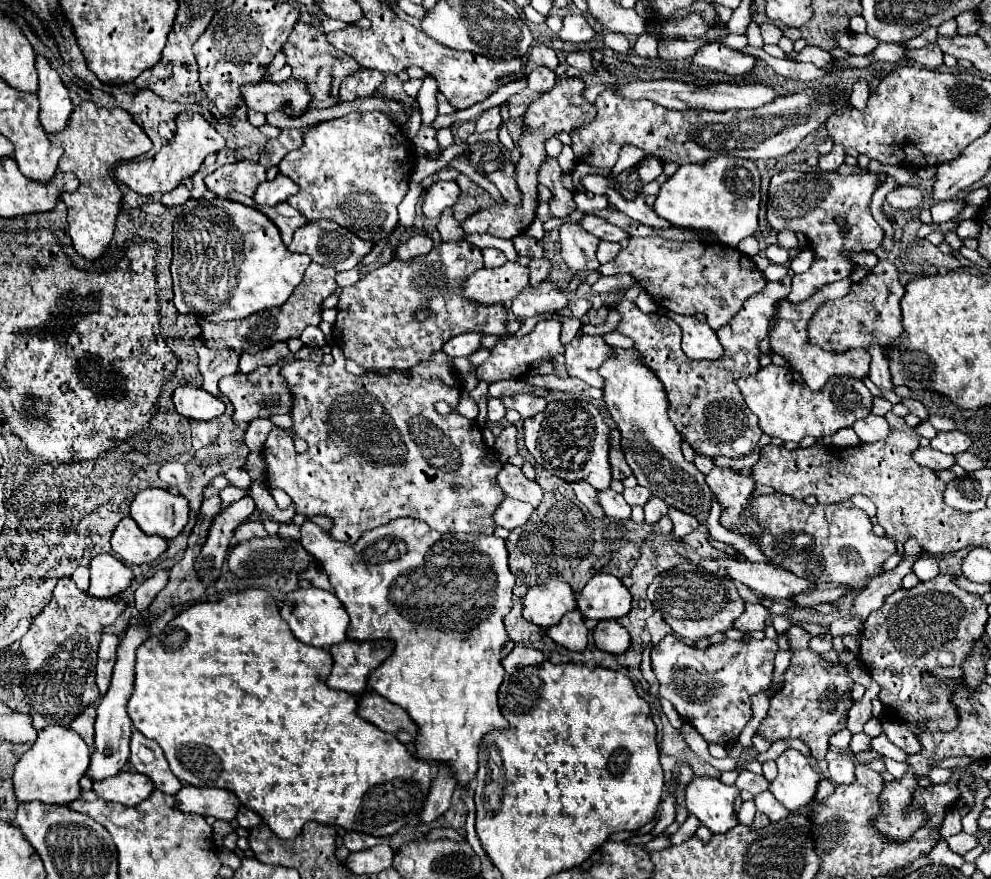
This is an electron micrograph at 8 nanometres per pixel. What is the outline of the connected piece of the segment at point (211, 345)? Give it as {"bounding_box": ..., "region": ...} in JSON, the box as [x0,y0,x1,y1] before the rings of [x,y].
{"bounding_box":[198,263,338,353],"region":[[[310,263],[302,283],[280,309],[266,309],[264,313],[256,313],[240,321],[224,321],[224,323],[210,323],[206,319],[198,319],[198,325],[202,327],[200,339],[204,341],[204,345],[208,345],[208,349],[236,349],[242,353],[258,353],[278,341],[300,337],[308,325],[318,325],[322,321],[320,305],[338,287],[334,275],[336,275],[334,269]]]}

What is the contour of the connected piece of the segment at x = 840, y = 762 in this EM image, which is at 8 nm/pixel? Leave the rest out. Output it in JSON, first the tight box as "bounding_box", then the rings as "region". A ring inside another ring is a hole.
{"bounding_box":[828,759,854,785],"region":[[[834,759],[828,763],[828,773],[830,773],[830,779],[838,785],[846,785],[846,783],[852,783],[854,779],[854,763],[852,761],[846,761],[846,759]]]}

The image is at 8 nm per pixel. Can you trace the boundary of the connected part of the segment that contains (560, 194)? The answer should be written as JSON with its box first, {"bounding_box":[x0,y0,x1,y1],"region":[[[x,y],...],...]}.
{"bounding_box":[550,189,576,217],"region":[[[560,189],[560,191],[554,191],[552,193],[552,201],[550,201],[550,215],[552,217],[570,215],[574,209],[576,209],[576,203],[574,203],[570,191]]]}

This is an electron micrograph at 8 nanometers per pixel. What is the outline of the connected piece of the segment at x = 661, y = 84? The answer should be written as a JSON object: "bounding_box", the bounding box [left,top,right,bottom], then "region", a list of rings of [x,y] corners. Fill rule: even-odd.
{"bounding_box":[616,79,778,111],"region":[[[660,79],[660,81],[632,81],[624,83],[616,93],[622,93],[626,99],[650,99],[654,103],[660,103],[666,109],[676,111],[688,111],[688,109],[706,109],[706,111],[728,111],[728,109],[756,109],[772,99],[778,97],[772,85],[764,83],[710,83],[710,85],[692,85],[682,83],[676,79]]]}

